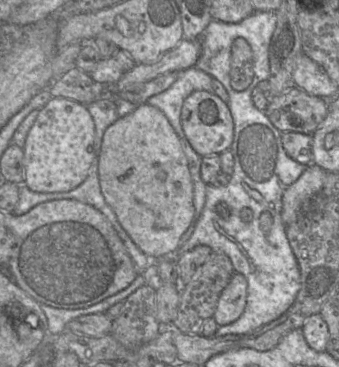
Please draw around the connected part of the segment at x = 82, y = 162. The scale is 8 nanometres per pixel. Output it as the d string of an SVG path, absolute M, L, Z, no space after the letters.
M52 97L42 107L24 144L24 185L39 193L68 192L88 176L96 156L95 125L87 109L74 100Z

